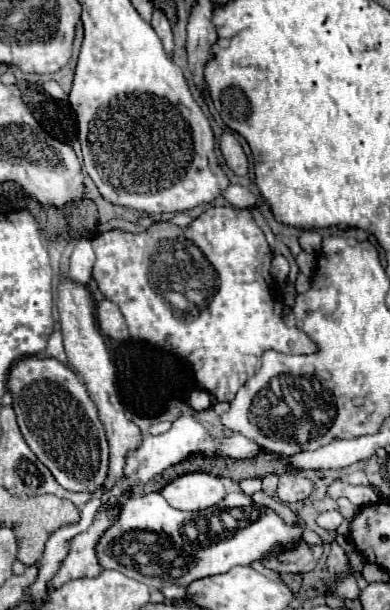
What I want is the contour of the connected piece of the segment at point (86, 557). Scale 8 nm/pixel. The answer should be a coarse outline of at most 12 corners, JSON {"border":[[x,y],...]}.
{"border":[[120,504],[98,514],[86,532],[72,538],[52,590],[102,572],[94,542],[114,522]]}

